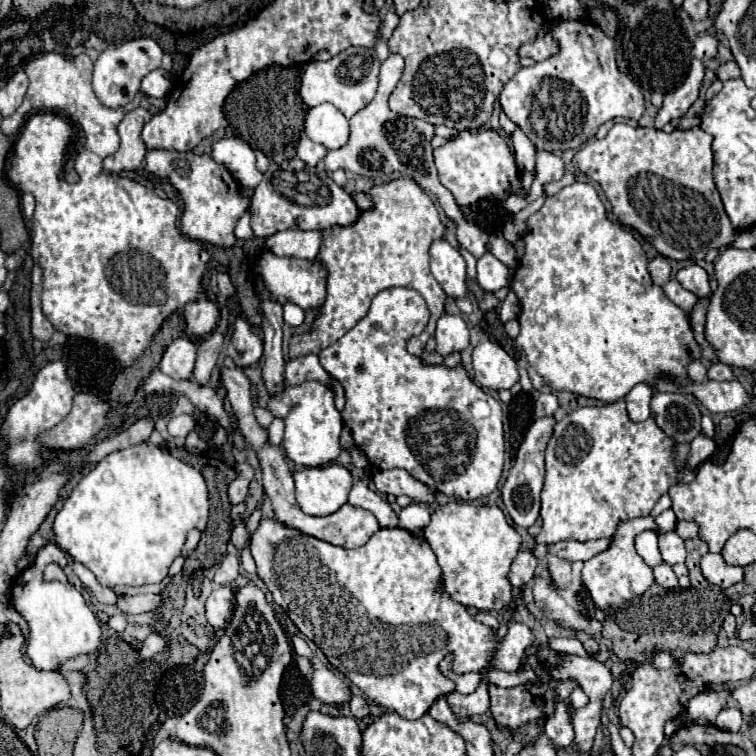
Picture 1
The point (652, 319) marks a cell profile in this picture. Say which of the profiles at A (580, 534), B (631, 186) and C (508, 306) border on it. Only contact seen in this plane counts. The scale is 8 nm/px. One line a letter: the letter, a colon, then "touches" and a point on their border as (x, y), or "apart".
A: touches (615, 401)
B: touches (633, 231)
C: touches (517, 299)

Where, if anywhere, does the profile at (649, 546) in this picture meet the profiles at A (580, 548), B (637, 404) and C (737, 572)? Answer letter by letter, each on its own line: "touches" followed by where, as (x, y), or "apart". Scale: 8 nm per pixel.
A: apart
B: apart
C: apart

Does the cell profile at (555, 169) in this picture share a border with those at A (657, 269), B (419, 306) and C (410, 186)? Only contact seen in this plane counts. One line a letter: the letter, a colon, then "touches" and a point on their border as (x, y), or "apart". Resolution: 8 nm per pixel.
A: apart
B: apart
C: apart

